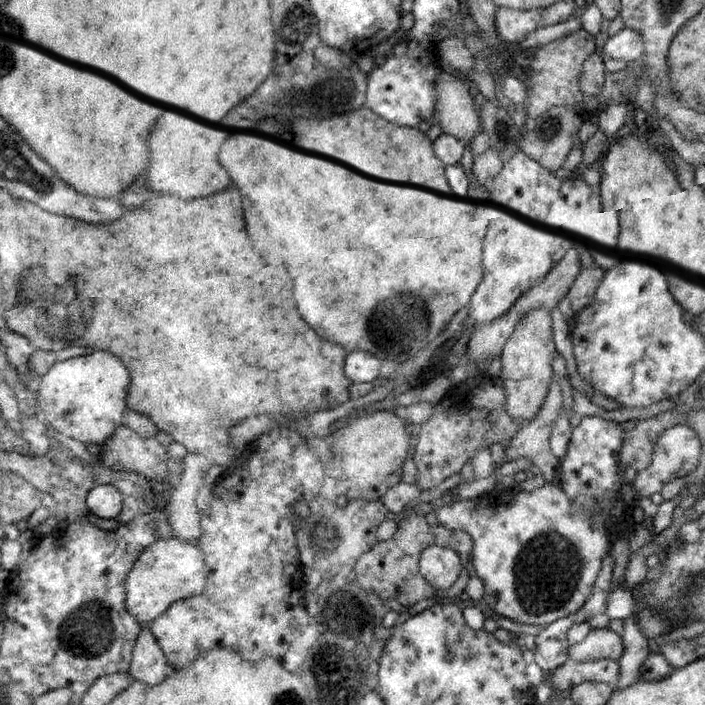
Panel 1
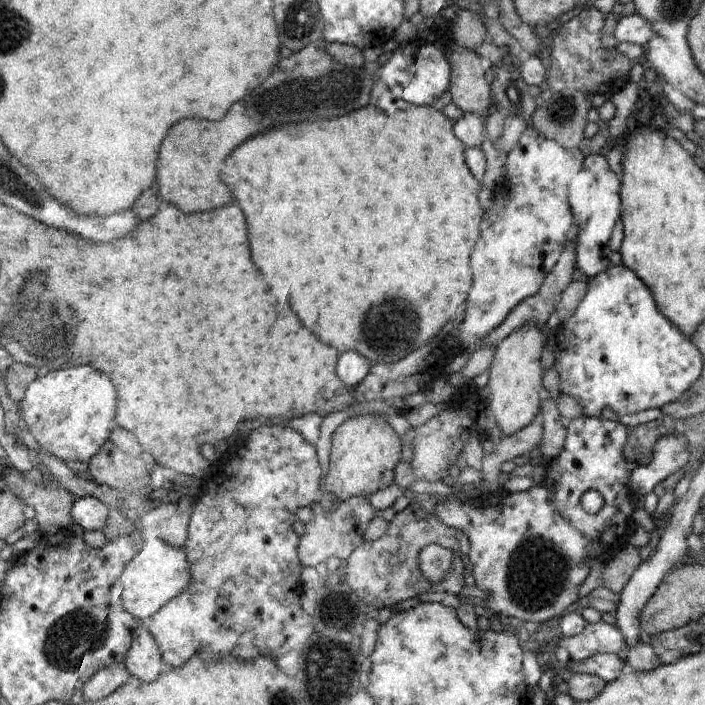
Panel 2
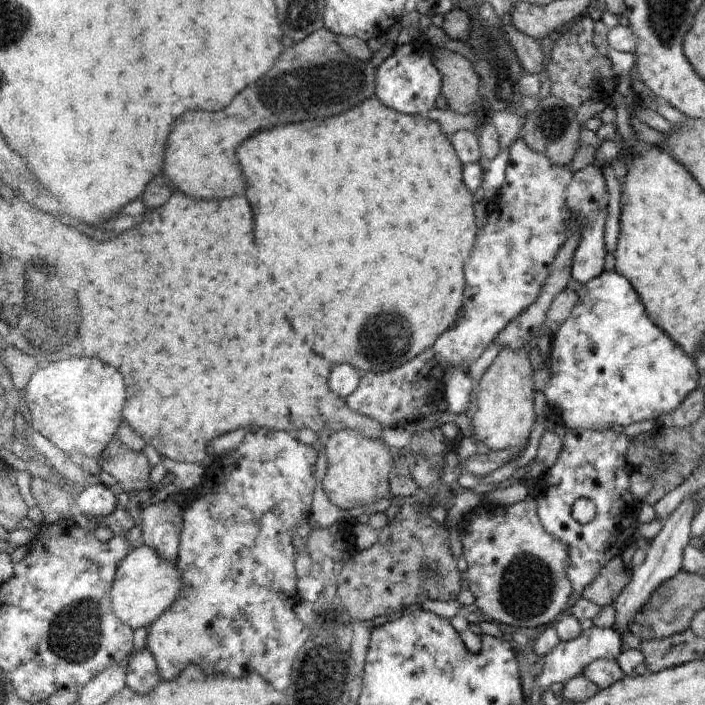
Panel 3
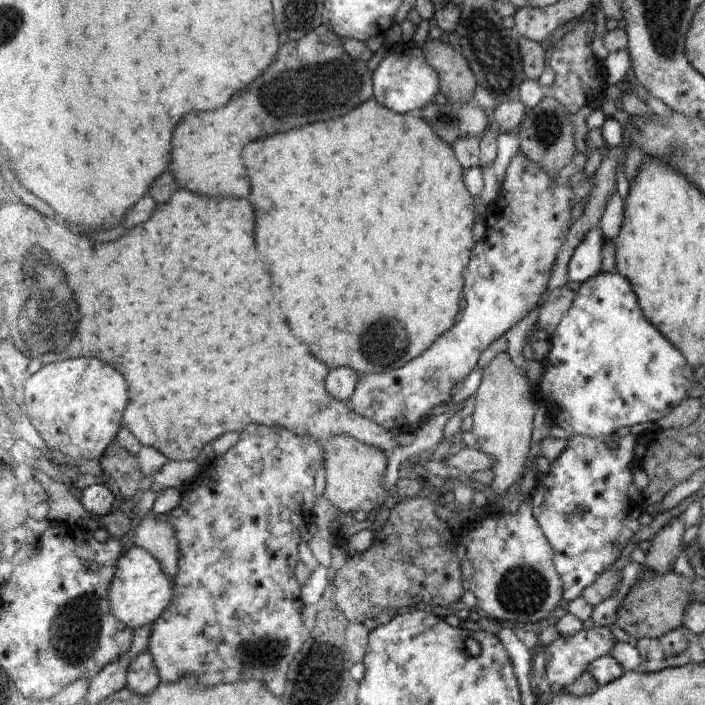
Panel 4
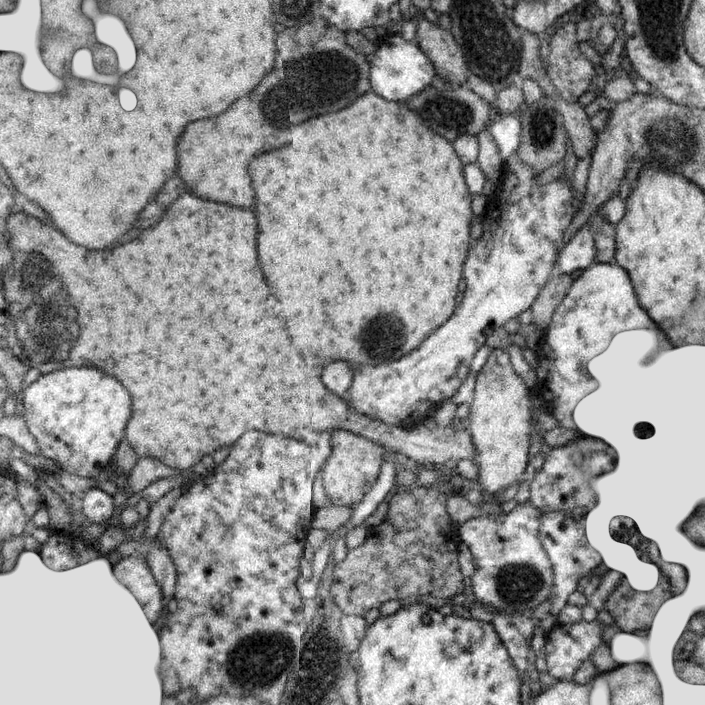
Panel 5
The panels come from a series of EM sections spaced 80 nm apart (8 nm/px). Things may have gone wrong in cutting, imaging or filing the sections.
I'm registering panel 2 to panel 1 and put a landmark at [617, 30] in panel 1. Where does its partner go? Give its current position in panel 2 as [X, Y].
[633, 13]

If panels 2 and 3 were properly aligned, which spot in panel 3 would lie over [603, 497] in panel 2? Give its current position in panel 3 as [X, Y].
[598, 506]

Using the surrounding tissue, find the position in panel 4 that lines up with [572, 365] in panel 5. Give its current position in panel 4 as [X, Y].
[573, 374]

